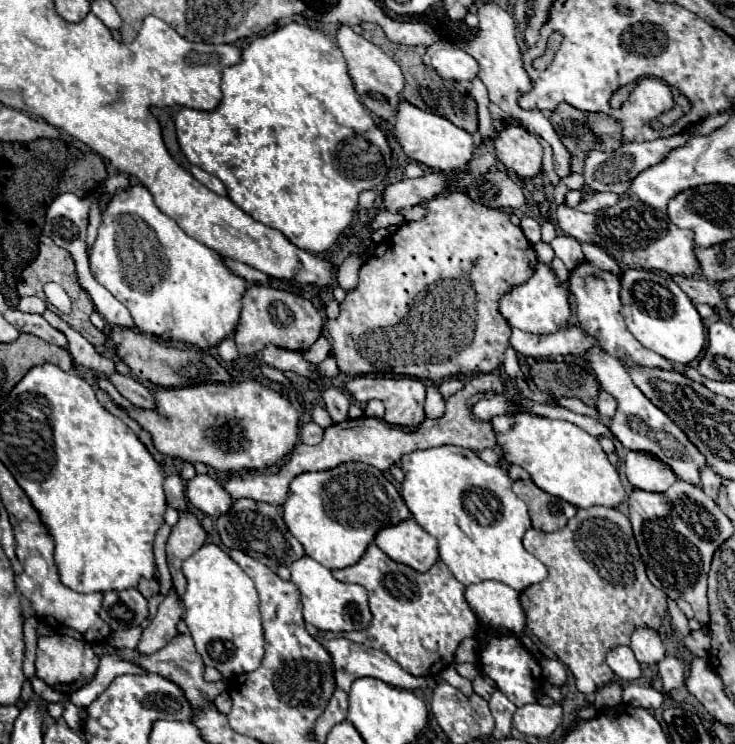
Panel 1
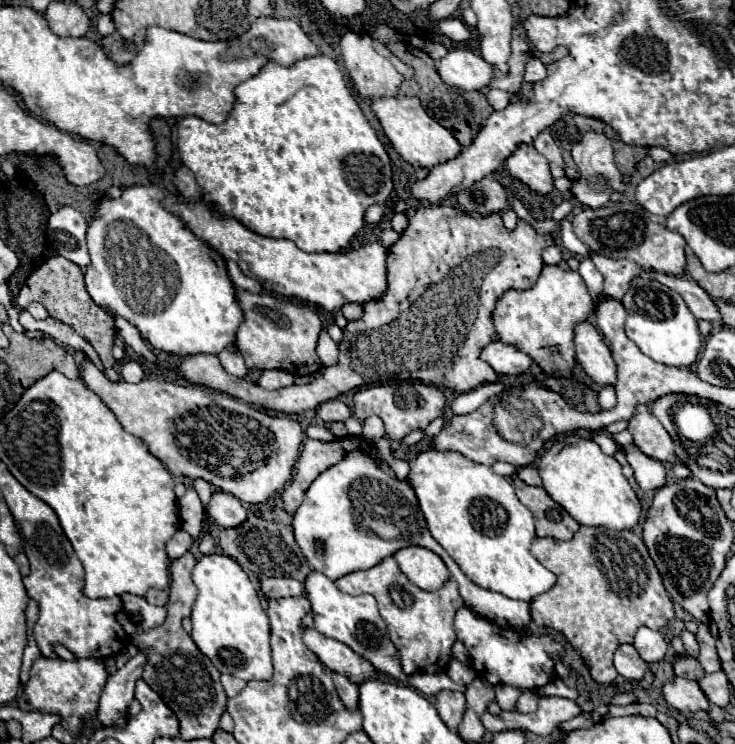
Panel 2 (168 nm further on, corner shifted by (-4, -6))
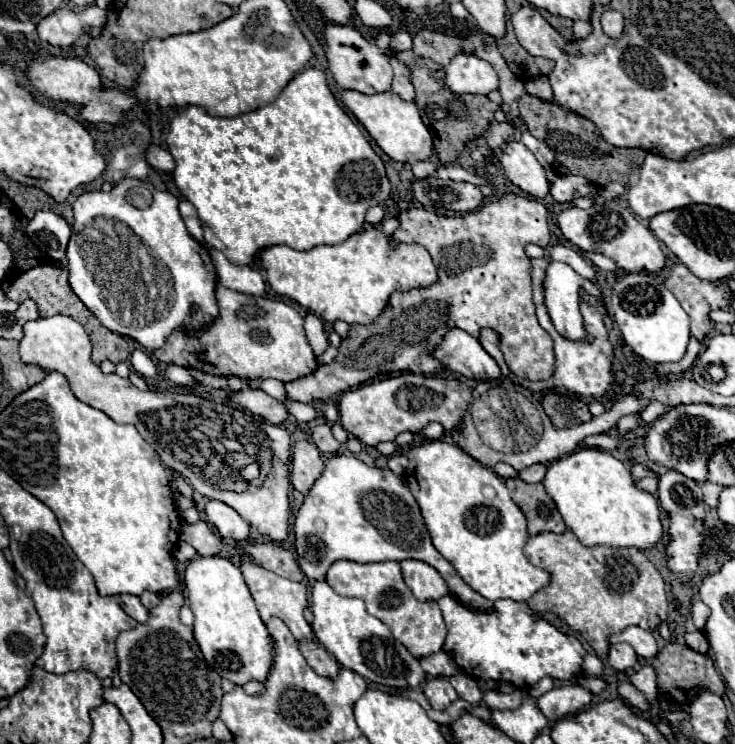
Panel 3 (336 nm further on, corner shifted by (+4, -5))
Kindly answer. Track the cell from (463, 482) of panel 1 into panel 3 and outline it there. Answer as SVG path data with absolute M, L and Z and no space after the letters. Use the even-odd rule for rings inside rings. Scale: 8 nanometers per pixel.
M442 440L416 444L406 452L406 458L408 466L404 470L404 480L422 510L432 544L456 568L456 572L472 590L488 600L526 602L550 582L550 574L542 568L532 566L524 556L524 544L528 540L526 518L516 502L510 498L504 478L500 478L492 468L482 466L478 460L472 460L456 444L448 444Z

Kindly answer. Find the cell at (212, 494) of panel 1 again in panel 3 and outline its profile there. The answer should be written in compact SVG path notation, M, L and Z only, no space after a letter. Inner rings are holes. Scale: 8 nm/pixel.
M210 500L206 504L206 516L224 538L232 538L232 540L240 542L250 536L248 522L234 508L230 508L228 504L224 504L220 500Z

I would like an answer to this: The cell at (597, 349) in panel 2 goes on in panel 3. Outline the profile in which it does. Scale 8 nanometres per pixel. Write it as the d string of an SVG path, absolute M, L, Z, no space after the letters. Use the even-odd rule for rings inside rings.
M550 262L548 270L546 270L546 290L544 290L544 302L546 302L546 308L548 308L548 314L558 330L560 336L572 340L572 342L582 342L582 344L590 344L592 342L592 336L590 332L586 330L586 324L584 324L584 318L578 310L578 288L583 287L594 294L602 304L605 306L605 302L602 298L602 295L594 283L582 283L586 282L578 272L574 272L568 264L564 262ZM596 286L596 290L595 290Z

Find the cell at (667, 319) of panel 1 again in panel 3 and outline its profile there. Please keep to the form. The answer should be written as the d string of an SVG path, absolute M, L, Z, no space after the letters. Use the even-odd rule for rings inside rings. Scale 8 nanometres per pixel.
M636 272L626 274L614 282L612 290L612 316L618 324L624 342L648 364L680 362L686 354L690 328L688 314L682 310L676 296L664 286L658 276Z

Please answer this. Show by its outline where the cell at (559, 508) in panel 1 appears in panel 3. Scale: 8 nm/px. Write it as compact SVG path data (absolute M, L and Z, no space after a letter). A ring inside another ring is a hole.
M508 478L506 486L510 488L512 500L520 506L528 520L530 536L540 532L554 532L564 534L566 524L554 504L554 500L546 494L542 484L528 484L520 478Z

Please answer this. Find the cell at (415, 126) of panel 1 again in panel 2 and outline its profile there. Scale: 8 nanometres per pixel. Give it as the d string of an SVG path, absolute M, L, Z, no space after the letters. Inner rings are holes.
M398 93L396 97L376 97L370 101L370 109L378 117L386 137L390 139L398 155L416 169L418 167L432 169L434 165L440 165L456 157L456 153L460 153L460 145L454 139L454 135L448 129L444 129L440 123L428 117L418 97L406 97L402 93Z

